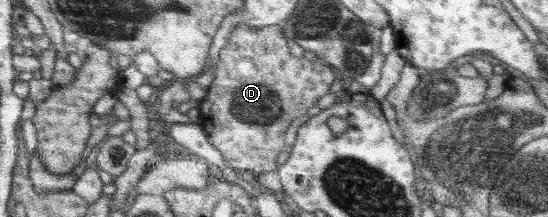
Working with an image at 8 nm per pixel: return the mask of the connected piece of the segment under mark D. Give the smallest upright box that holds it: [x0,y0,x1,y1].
[198,24,337,174]

